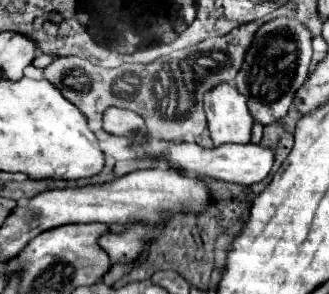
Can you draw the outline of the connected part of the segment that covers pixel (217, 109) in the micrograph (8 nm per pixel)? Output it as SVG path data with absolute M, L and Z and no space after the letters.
M220 84L204 96L204 110L208 116L208 130L214 146L248 144L252 132L252 116L246 100L230 84Z

